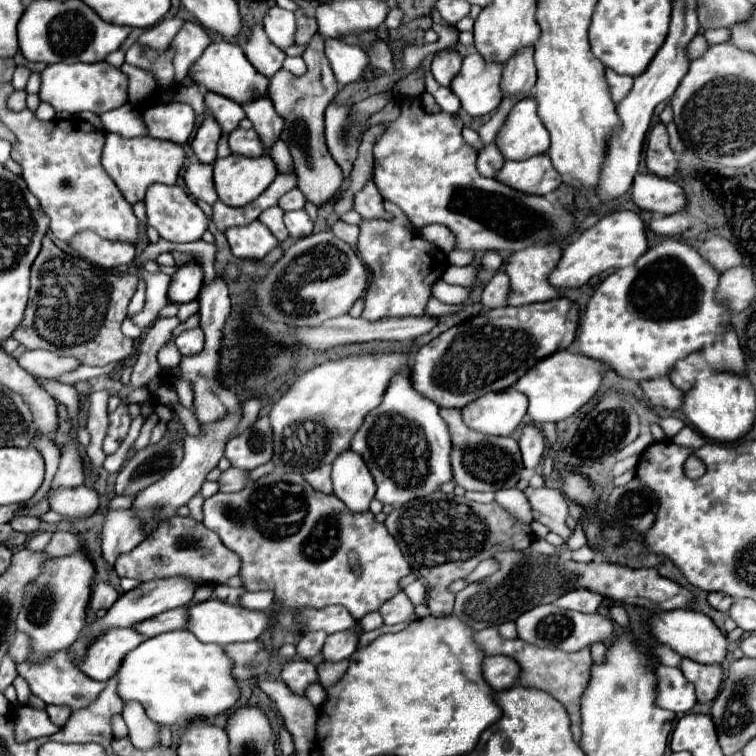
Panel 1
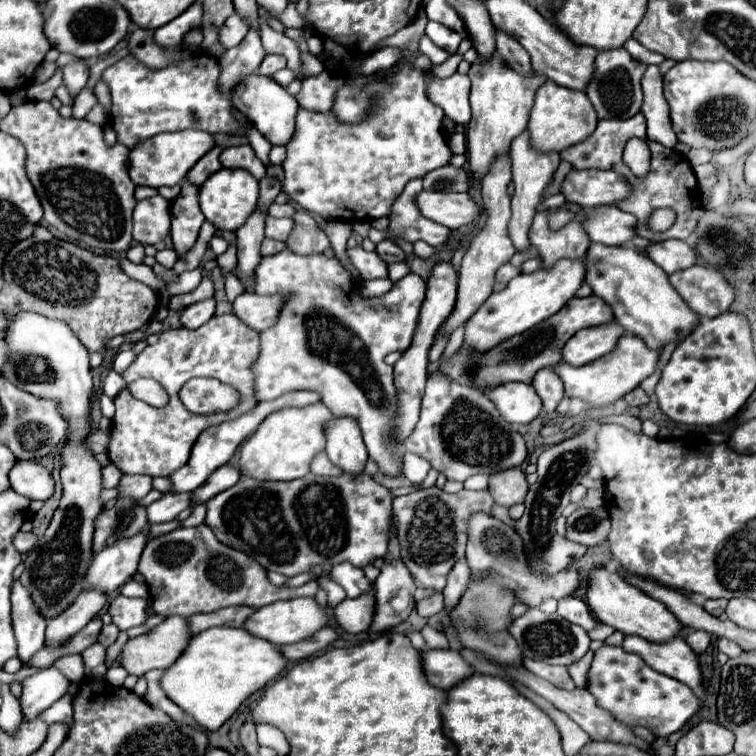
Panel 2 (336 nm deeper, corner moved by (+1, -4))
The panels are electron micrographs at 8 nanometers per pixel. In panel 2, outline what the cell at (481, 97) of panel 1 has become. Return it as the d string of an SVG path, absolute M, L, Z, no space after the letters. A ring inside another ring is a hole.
M431 71L427 73L427 97L445 111L445 115L461 125L467 125L471 119L469 107L469 87L471 81L467 75L453 73L451 77L439 79Z

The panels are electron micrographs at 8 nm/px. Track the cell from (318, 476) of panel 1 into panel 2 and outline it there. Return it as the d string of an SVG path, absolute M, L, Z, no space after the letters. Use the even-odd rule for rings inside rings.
M321 451L321 453L317 453L315 459L311 461L311 473L315 473L315 475L327 475L327 477L329 477L329 475L341 475L343 471L329 461L327 453Z

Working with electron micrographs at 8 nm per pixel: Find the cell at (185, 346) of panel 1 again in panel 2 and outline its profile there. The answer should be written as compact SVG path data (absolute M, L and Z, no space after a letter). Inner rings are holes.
M209 297L205 301L197 301L185 307L181 315L181 323L189 329L197 329L203 323L207 323L213 317L213 313L215 313L215 297Z

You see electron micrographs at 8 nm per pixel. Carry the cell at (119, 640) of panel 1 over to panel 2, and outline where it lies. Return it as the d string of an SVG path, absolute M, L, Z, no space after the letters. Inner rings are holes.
M171 615L167 617L161 625L157 625L155 629L151 629L149 633L129 639L121 651L121 665L127 669L129 675L145 675L151 669L167 669L171 667L171 661L177 661L181 657L181 653L185 651L185 647L191 641L191 631L187 625L185 617L179 615Z

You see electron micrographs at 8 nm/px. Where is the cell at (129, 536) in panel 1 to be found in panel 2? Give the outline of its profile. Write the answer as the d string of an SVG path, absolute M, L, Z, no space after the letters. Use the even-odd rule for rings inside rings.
M93 591L81 593L71 607L67 607L61 615L53 617L47 623L45 645L53 647L53 649L61 647L103 609L105 601L107 601L107 597L103 593L93 593Z

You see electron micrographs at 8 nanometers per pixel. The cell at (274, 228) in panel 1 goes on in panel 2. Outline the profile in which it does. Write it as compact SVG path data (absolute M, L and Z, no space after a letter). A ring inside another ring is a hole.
M263 239L263 245L261 245L261 255L267 257L267 255L275 255L279 251L285 249L285 243L281 241L271 241L271 239Z

